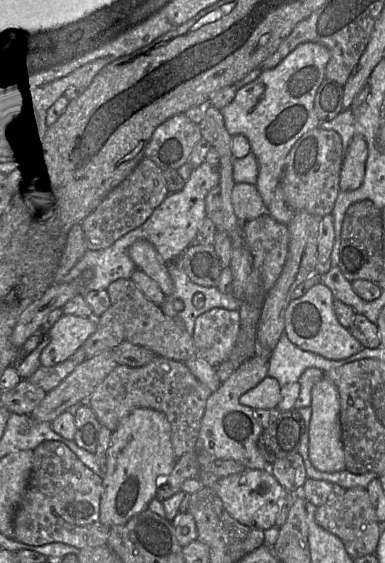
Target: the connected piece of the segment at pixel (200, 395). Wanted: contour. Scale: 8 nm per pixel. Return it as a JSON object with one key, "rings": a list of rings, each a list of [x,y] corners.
{"rings":[[[157,356],[143,367],[118,365],[101,382],[87,404],[102,426],[112,432],[134,410],[148,408],[164,413],[171,425],[171,441],[177,459],[199,448],[199,432],[208,398],[213,392],[183,362]]]}

